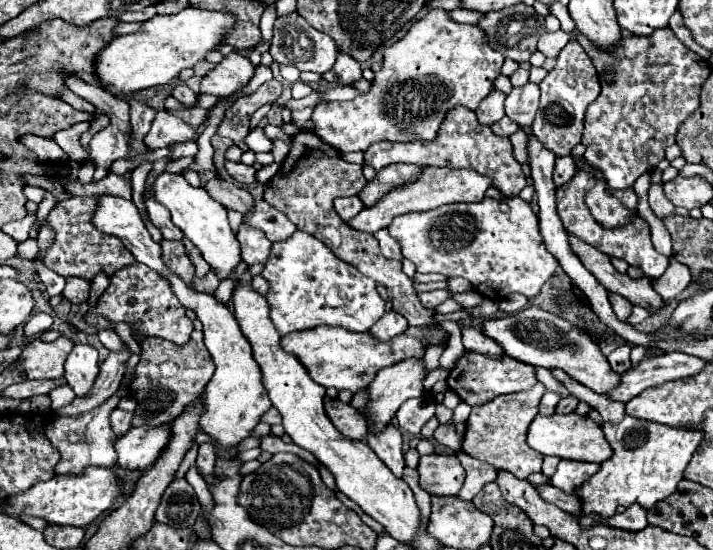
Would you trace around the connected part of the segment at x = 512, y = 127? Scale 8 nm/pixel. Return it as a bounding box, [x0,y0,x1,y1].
[490,116,520,138]

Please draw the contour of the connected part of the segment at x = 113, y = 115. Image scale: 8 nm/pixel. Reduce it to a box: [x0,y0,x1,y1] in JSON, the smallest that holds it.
[66,74,130,182]

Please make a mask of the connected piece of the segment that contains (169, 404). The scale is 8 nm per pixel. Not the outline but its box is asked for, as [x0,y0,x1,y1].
[130,330,214,426]

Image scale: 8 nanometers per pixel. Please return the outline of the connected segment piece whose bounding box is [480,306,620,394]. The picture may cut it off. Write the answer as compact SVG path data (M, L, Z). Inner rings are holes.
M528 306L520 312L514 312L512 316L502 318L486 318L482 320L482 334L498 342L506 356L520 360L524 364L542 366L542 368L560 368L580 384L588 386L590 390L598 394L610 392L614 384L618 384L620 374L616 374L606 356L600 352L600 346L590 338L590 334L582 332L576 324L544 312L538 306Z

